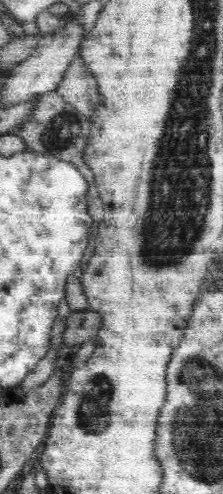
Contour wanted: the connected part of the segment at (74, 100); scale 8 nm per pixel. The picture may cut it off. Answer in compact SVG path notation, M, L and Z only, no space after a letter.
M81 53L77 54L73 62L64 72L64 77L58 84L57 90L65 102L72 104L83 117L94 114L95 78L88 74L80 60Z

